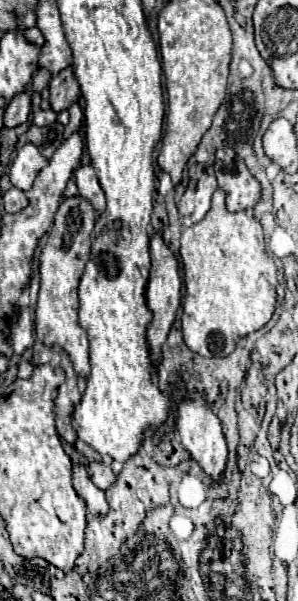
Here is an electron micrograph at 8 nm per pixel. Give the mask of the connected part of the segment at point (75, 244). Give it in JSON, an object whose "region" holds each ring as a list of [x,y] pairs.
{"region":[[[80,195],[64,199],[48,241],[40,255],[40,293],[36,307],[36,335],[48,347],[60,347],[68,353],[74,371],[80,377],[88,377],[90,373],[90,357],[88,357],[88,335],[78,323],[78,283],[84,273],[84,265],[90,255],[90,233],[94,229],[96,211],[90,201]]]}

